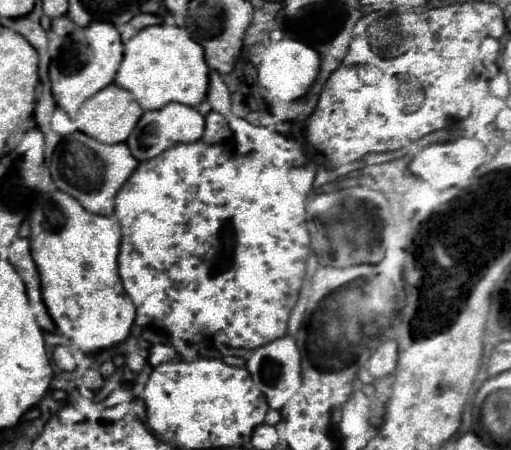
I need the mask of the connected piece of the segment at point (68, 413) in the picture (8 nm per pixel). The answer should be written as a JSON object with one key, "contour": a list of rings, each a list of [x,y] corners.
{"contour":[[[64,403],[64,405],[58,409],[56,415],[60,417],[62,423],[76,423],[76,421],[82,421],[82,419],[84,419],[84,415],[82,415],[72,403]]]}

